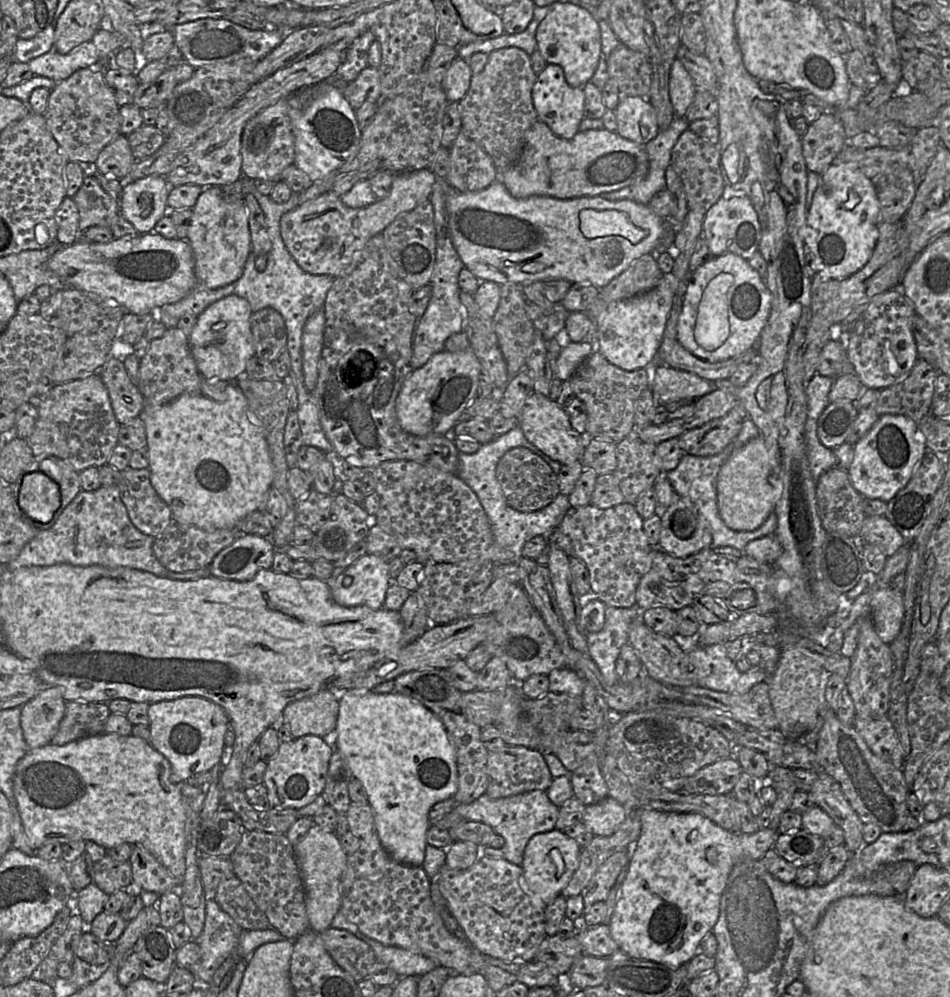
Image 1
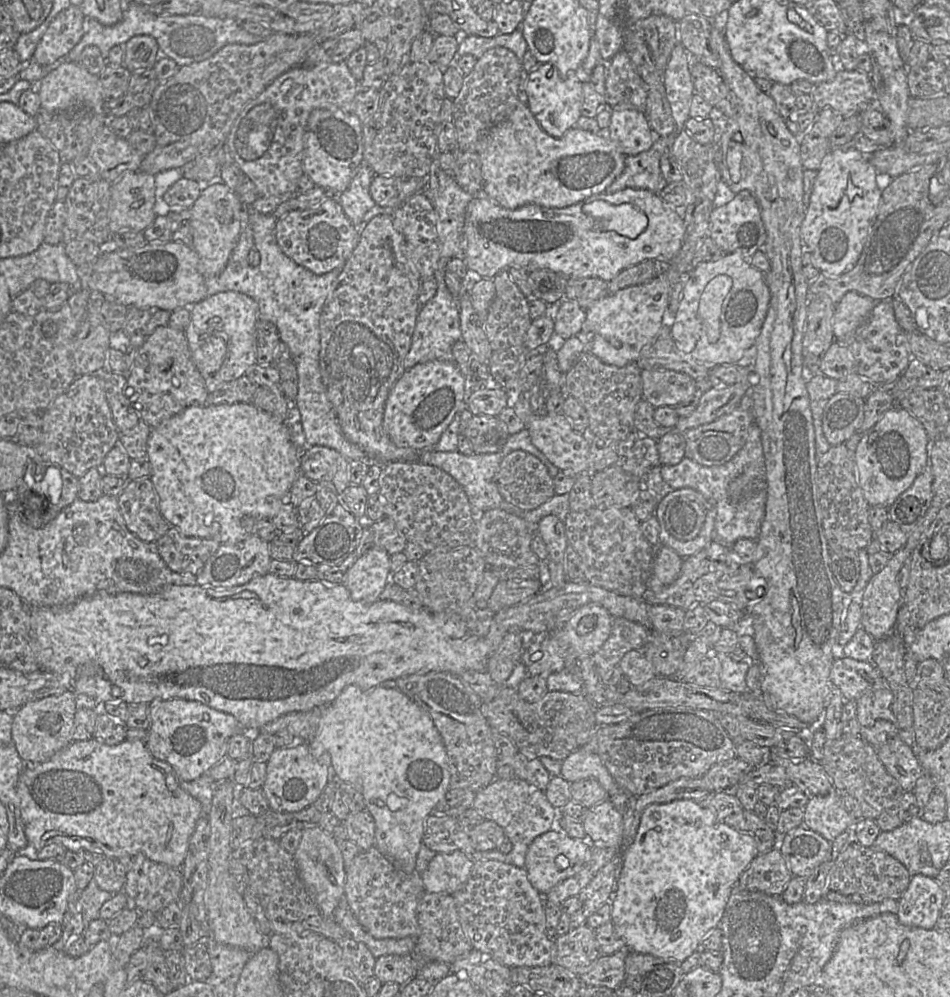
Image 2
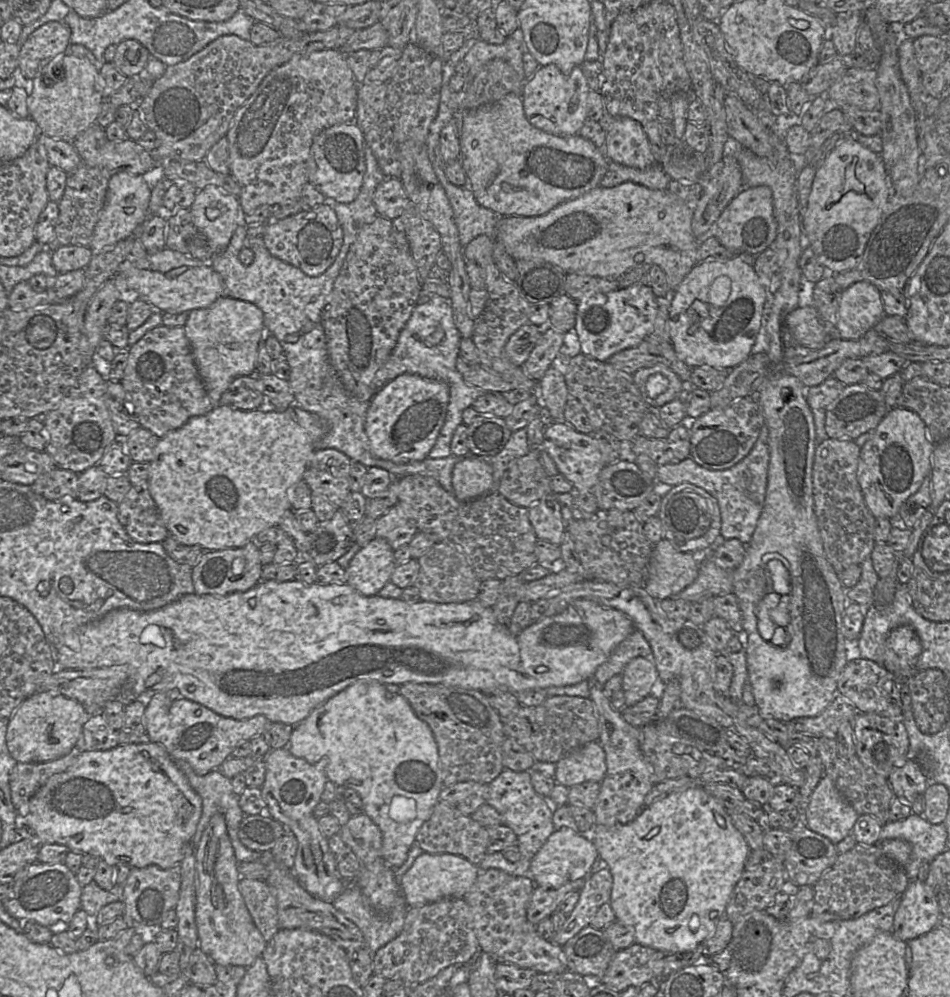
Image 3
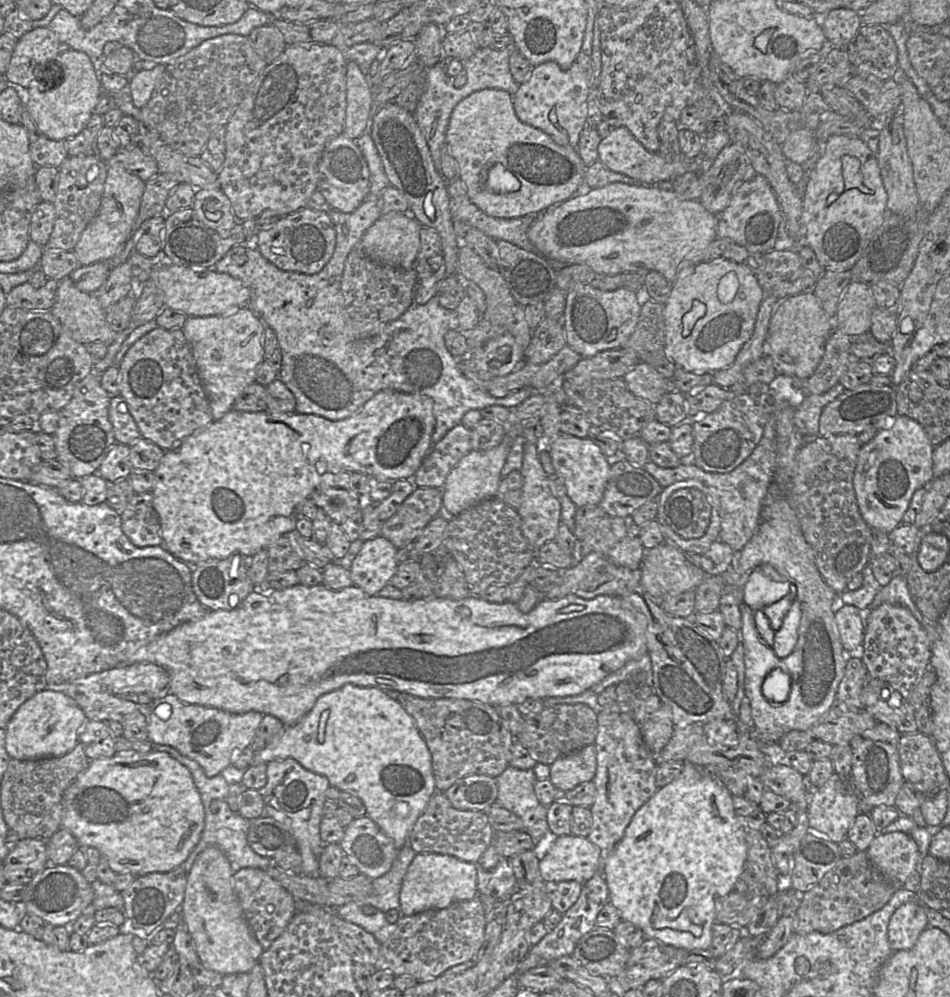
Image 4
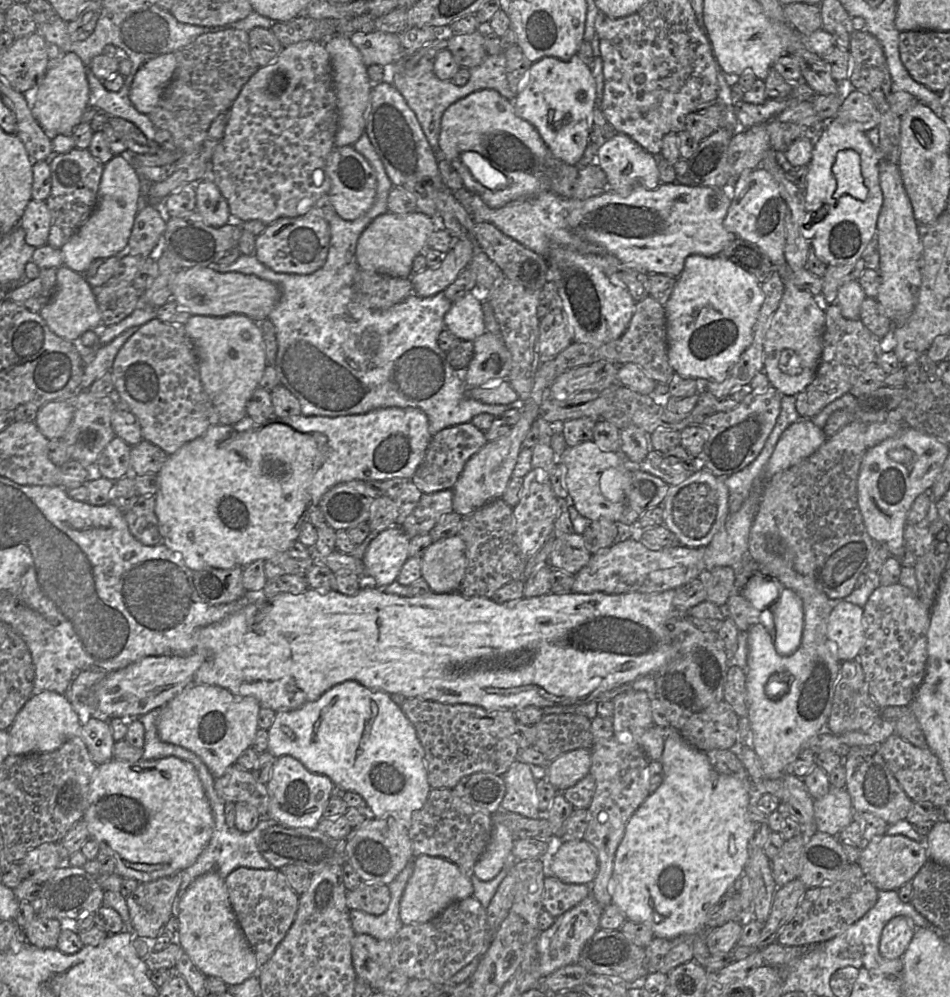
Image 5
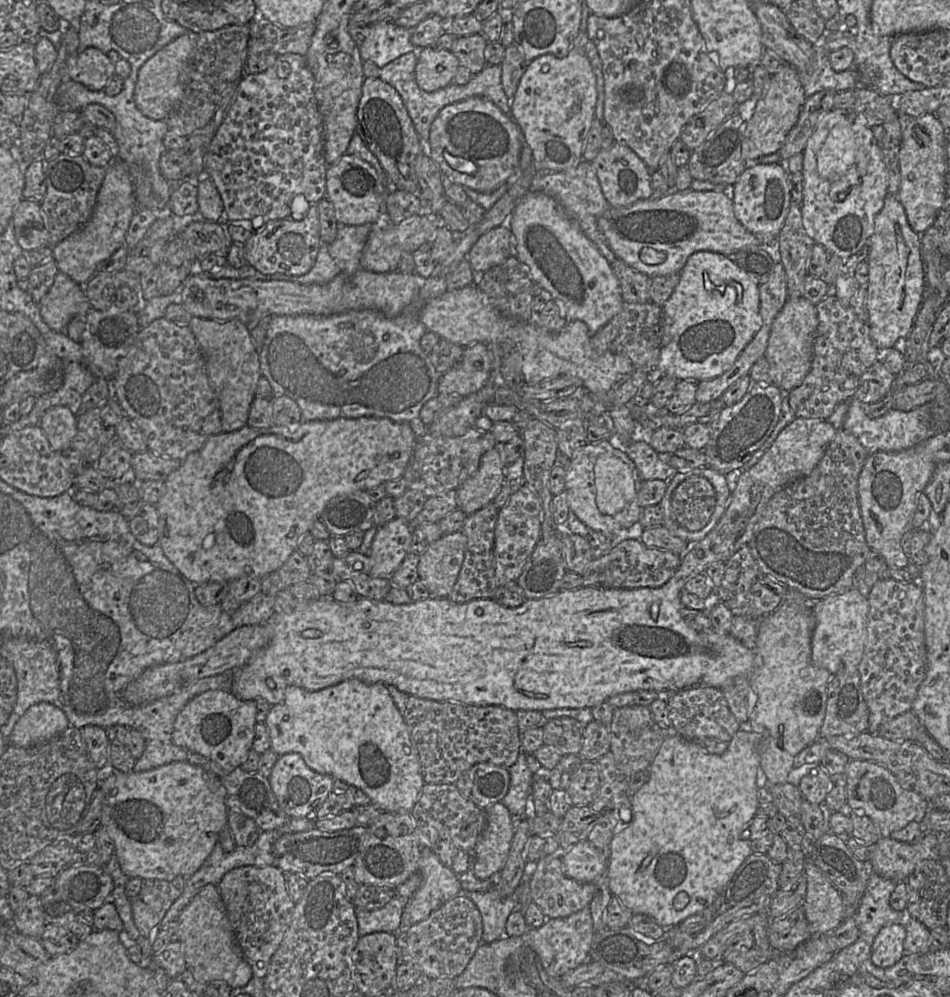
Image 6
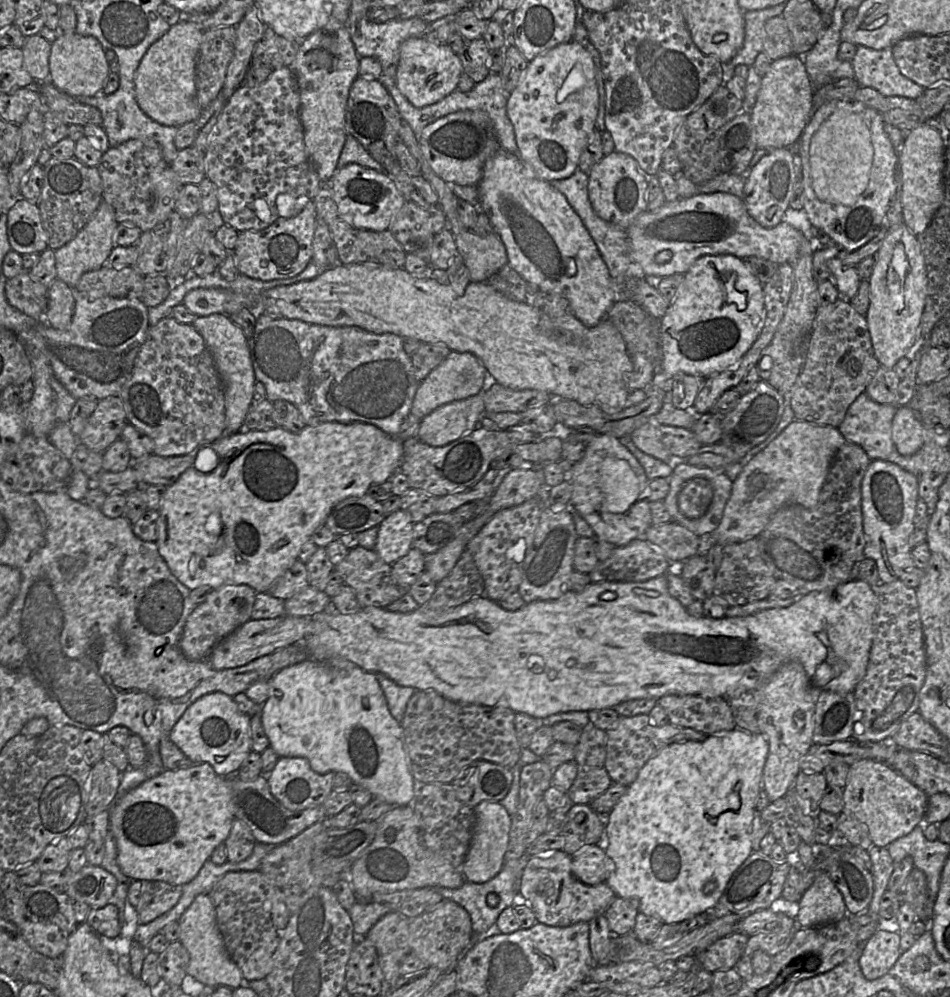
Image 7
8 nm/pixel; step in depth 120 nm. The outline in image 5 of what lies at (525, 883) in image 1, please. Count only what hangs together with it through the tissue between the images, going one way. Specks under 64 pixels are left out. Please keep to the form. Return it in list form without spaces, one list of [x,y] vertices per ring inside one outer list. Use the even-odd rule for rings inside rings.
[[[585,839],[563,841],[551,863],[551,874],[564,883],[591,886],[597,872],[596,848]]]

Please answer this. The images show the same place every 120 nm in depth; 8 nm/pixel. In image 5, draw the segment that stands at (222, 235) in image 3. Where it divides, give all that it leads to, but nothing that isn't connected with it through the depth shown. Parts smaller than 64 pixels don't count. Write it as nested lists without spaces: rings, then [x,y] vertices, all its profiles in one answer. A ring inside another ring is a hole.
[[[211,178],[198,181],[195,192],[195,211],[207,225],[219,228],[230,223],[228,203]]]

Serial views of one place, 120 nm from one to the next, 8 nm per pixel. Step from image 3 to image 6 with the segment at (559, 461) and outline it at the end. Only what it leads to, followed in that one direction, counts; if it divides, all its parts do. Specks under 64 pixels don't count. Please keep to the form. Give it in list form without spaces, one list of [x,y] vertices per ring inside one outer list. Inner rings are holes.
[[[613,434],[610,440],[603,440],[598,443],[586,443],[578,449],[575,455],[570,459],[570,463],[566,468],[565,490],[567,491],[569,508],[590,530],[602,532],[615,540],[617,532],[631,527],[640,520],[643,508],[638,503],[638,491],[642,481],[634,462],[628,457],[627,453],[623,451],[622,446],[618,445],[613,440]],[[602,454],[616,456],[628,464],[632,475],[635,478],[637,487],[637,498],[633,499],[632,502],[619,513],[612,516],[601,513],[596,504],[597,490],[595,485],[594,467],[597,458]]]

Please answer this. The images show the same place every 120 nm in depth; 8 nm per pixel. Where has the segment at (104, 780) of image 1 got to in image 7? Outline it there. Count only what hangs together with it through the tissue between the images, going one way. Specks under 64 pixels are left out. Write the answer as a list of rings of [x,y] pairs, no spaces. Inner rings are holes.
[[[207,762],[174,770],[164,769],[116,799],[109,809],[110,830],[116,838],[121,871],[133,880],[163,881],[172,885],[184,885],[199,873],[214,849],[227,839],[234,818],[230,777],[218,775]]]

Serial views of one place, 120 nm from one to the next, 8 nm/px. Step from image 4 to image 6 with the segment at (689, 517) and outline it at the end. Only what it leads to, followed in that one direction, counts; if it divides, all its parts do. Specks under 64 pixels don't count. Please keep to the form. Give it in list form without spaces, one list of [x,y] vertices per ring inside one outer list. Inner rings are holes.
[[[690,477],[672,493],[671,511],[680,526],[688,531],[704,528],[714,512],[716,492],[704,477]]]

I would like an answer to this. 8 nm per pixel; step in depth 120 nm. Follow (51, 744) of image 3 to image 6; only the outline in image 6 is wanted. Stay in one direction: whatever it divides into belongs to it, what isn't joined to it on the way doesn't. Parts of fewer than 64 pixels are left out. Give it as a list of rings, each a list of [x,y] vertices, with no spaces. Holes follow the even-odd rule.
[[[39,702],[29,707],[15,724],[9,744],[30,747],[46,743],[69,727],[65,713],[56,706]]]

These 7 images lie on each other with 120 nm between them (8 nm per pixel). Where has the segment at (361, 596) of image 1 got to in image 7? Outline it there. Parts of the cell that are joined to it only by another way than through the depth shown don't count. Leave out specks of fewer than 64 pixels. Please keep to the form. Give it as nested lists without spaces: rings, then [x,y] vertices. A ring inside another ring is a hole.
[[[402,509],[387,515],[379,524],[374,551],[385,563],[393,564],[408,553],[413,526],[410,513]]]

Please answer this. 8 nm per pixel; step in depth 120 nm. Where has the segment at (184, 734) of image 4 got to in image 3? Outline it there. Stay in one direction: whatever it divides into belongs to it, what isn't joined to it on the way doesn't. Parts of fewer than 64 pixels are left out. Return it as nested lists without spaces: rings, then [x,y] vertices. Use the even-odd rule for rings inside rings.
[[[165,692],[151,697],[144,718],[150,742],[162,744],[172,759],[187,761],[198,775],[217,768],[244,741],[263,736],[269,723],[264,715],[243,720],[224,717],[187,698],[171,699]]]

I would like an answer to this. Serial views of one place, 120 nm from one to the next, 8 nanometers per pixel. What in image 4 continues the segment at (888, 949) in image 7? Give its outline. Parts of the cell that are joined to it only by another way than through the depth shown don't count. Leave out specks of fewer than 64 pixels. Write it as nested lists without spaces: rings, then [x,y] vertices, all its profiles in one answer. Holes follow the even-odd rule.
[[[906,902],[892,914],[888,924],[888,941],[893,951],[910,949],[920,933],[928,926],[924,905],[919,902]]]

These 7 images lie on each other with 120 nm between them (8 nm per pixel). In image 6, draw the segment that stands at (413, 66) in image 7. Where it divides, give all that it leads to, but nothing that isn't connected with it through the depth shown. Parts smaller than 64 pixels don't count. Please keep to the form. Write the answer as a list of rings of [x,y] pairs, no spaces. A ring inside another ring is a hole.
[[[432,46],[416,51],[415,77],[420,89],[434,92],[453,82],[460,64],[452,51]]]

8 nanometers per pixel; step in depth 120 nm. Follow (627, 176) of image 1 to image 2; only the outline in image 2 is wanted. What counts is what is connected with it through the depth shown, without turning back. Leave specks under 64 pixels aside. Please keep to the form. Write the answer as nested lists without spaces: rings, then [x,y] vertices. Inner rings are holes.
[[[520,103],[513,112],[503,121],[489,129],[477,144],[476,153],[481,160],[481,171],[484,180],[482,195],[488,197],[500,206],[514,210],[527,204],[535,204],[545,208],[566,208],[587,200],[589,197],[605,193],[607,187],[623,172],[626,156],[622,154],[617,146],[605,135],[598,135],[590,131],[578,128],[569,129],[562,137],[554,138],[548,135],[539,125],[526,103]]]

